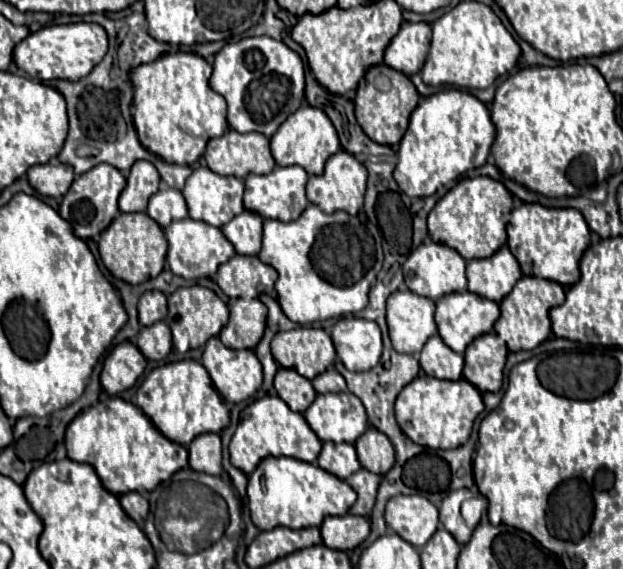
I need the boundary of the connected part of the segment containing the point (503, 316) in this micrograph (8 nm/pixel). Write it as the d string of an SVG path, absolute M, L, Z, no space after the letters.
M522 276L512 292L500 302L500 318L494 324L494 332L506 342L510 352L518 350L534 350L540 346L550 334L550 308L562 304L564 300L564 286L552 280L542 280L534 276Z

